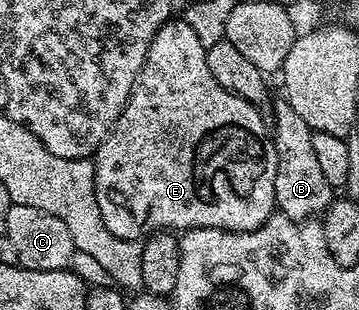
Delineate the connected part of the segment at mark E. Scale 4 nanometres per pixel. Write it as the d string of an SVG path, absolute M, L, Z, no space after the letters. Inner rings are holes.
M171 18L154 34L150 42L149 52L146 54L144 65L137 74L136 84L128 98L128 105L122 110L116 123L108 132L108 137L100 144L95 154L96 166L96 197L98 210L102 210L102 222L106 222L106 230L118 238L143 241L154 232L161 230L187 230L190 228L225 228L227 232L249 232L262 226L277 211L276 195L274 194L274 180L278 170L278 154L274 150L272 133L269 125L260 117L260 112L251 100L244 100L238 94L218 86L218 78L210 74L210 66L206 62L207 48L198 42L198 34L190 30L190 26L183 18Z

